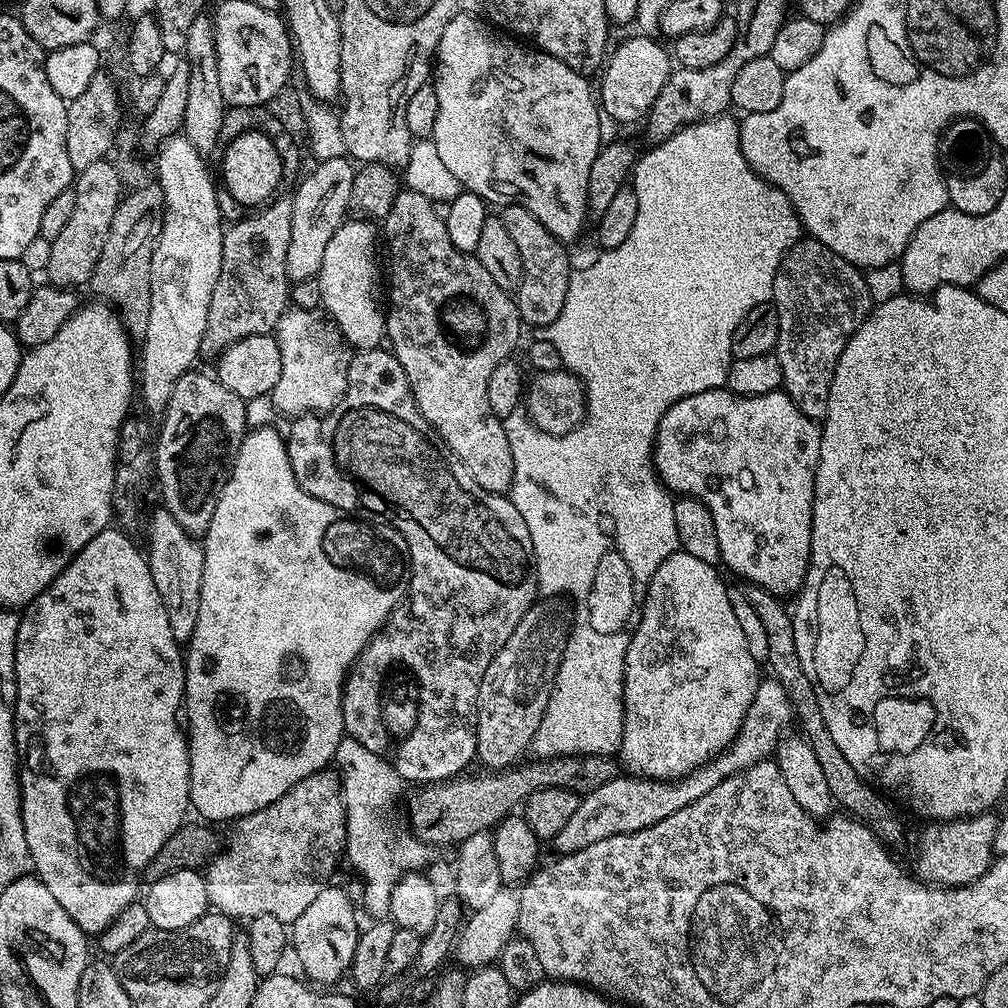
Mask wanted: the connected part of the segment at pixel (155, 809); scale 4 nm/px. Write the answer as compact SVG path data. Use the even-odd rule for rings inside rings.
M115 526L94 534L94 538L90 538L90 542L86 542L86 546L82 546L82 550L56 575L54 582L27 604L19 622L16 631L16 703L12 721L20 777L20 814L26 846L30 850L35 875L44 883L46 890L54 894L58 906L62 906L62 910L74 918L85 934L99 934L105 926L114 922L114 918L118 918L118 914L122 914L122 910L126 910L126 906L137 903L141 881L128 876L128 872L143 873L154 854L166 846L166 838L178 831L181 824L185 823L187 816L184 815L190 812L190 754L185 729L181 721L180 724L176 721L176 715L181 715L184 703L182 648L170 634L166 610L162 606L162 598L158 598L145 553L141 549L139 552L135 542Z

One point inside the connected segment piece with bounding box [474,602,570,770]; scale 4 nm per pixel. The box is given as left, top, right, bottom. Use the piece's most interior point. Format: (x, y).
(515, 690)

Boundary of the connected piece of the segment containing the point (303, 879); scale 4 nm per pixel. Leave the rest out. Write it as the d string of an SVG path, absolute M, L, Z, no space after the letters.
M332 770L323 772L315 772L306 778L302 778L302 782L295 784L290 791L282 794L282 798L278 798L278 802L274 802L270 806L266 806L262 810L258 810L254 814L244 816L231 825L232 833L229 834L228 840L226 836L226 847L217 852L211 860L208 861L203 869L202 875L206 882L206 894L208 895L208 903L215 911L220 912L223 916L233 918L251 918L258 914L271 914L274 918L281 920L286 926L291 925L293 920L298 918L298 914L302 914L302 910L306 910L306 906L310 906L310 902L314 902L314 898L318 898L318 894L329 883L328 880L332 876L332 871L336 868L336 863L342 860L346 852L348 843L348 822L344 814L344 799L340 796L340 782L337 773Z

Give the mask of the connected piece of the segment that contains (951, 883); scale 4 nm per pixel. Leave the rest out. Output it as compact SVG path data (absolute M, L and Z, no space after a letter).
M981 814L954 820L928 822L920 832L920 841L916 844L916 868L914 875L933 886L959 888L975 884L992 867L994 853L994 834L997 817Z

